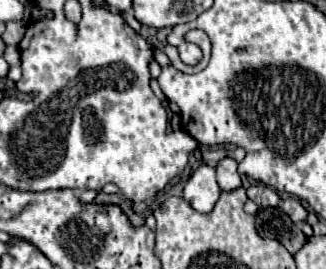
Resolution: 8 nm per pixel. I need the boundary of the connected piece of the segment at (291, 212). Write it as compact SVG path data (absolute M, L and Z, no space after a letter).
M293 196L283 198L281 208L283 208L283 212L285 212L293 222L301 222L301 220L307 218L307 210L305 210L305 208L301 206L301 202L299 202L297 198L293 198Z

